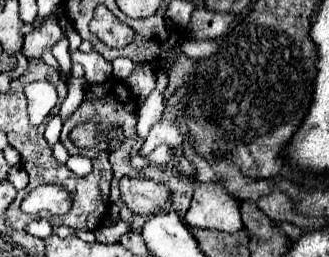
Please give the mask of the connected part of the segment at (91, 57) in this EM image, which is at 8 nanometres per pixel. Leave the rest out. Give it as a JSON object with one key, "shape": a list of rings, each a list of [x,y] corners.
{"shape":[[[73,52],[71,54],[73,62],[79,62],[83,66],[87,82],[89,84],[99,84],[99,82],[105,82],[113,76],[113,68],[111,68],[111,62],[105,62],[103,56],[97,56],[97,52],[89,52],[89,54],[83,54],[83,52]]]}

